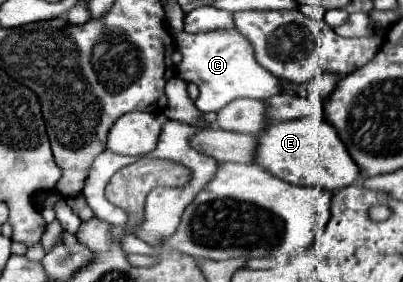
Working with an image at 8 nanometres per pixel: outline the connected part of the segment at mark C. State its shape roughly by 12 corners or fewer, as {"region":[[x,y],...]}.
{"region":[[236,29],[182,31],[178,77],[198,85],[196,107],[270,99],[278,79]]}

